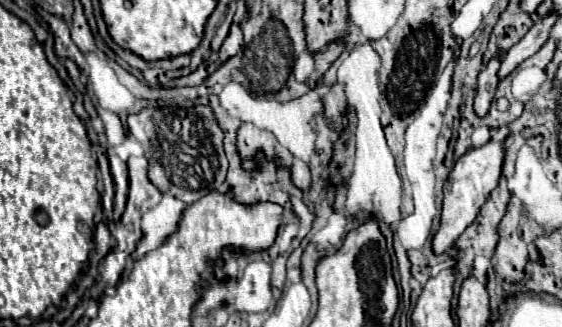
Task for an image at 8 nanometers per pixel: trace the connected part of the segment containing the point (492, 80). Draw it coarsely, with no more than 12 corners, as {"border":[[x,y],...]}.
{"border":[[495,57],[479,73],[475,113],[483,117],[497,93]]}

